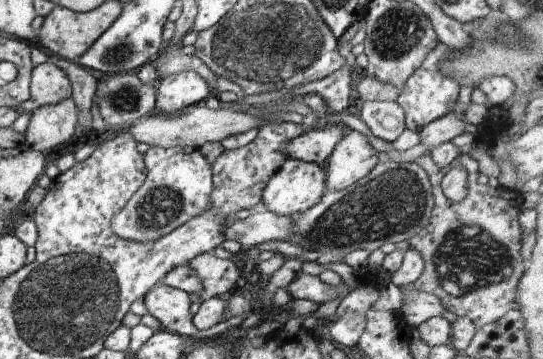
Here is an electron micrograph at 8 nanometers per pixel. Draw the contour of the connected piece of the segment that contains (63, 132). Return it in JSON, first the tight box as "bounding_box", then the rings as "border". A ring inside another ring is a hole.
{"bounding_box":[25,97,81,152],"border":[[[70,97],[55,105],[46,105],[35,111],[25,133],[25,148],[49,152],[77,138],[81,133],[79,108]]]}

